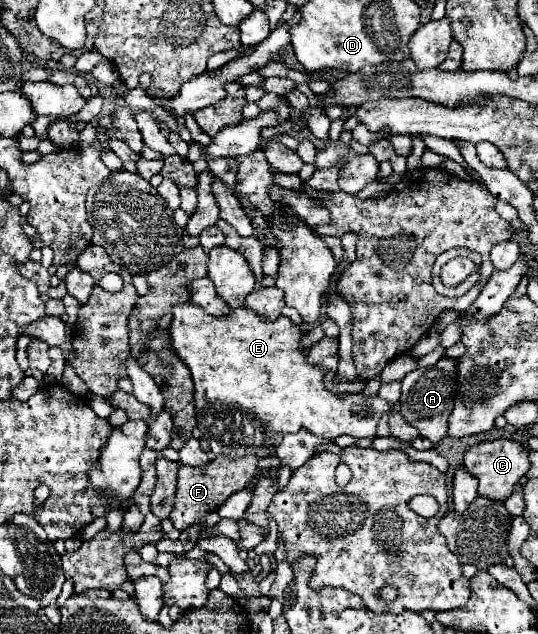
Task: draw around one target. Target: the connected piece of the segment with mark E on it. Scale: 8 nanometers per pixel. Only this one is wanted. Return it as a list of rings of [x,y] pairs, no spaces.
[[[183,303],[173,307],[173,323],[171,323],[171,337],[177,355],[185,361],[191,369],[191,377],[195,383],[195,417],[197,429],[209,441],[211,451],[223,457],[243,457],[243,455],[257,455],[257,457],[271,457],[275,447],[283,441],[287,433],[307,429],[317,437],[323,439],[337,439],[339,435],[353,435],[353,437],[377,437],[377,423],[379,419],[391,411],[391,405],[381,397],[365,397],[363,393],[351,393],[343,399],[333,395],[325,389],[323,377],[325,369],[319,365],[309,365],[307,353],[309,347],[301,347],[301,337],[305,335],[297,325],[291,323],[287,317],[279,317],[277,321],[269,323],[255,315],[247,307],[233,309],[231,317],[211,317],[201,307],[193,303]]]

